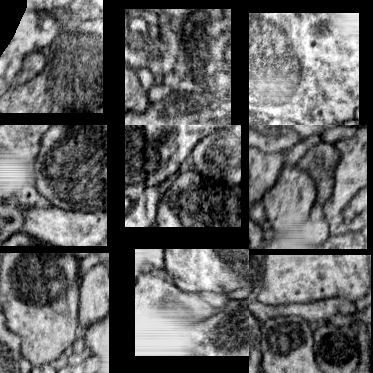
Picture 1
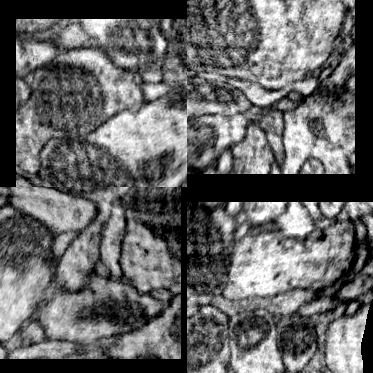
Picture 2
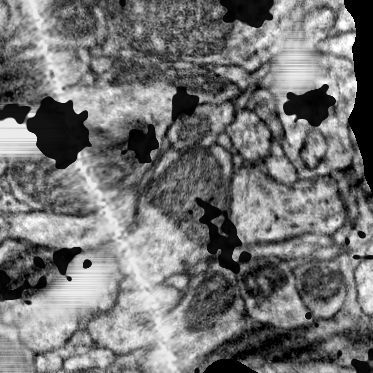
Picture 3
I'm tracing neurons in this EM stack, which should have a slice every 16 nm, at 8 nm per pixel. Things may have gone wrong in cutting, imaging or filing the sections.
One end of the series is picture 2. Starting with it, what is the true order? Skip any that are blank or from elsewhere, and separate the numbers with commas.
2, 3, 1

